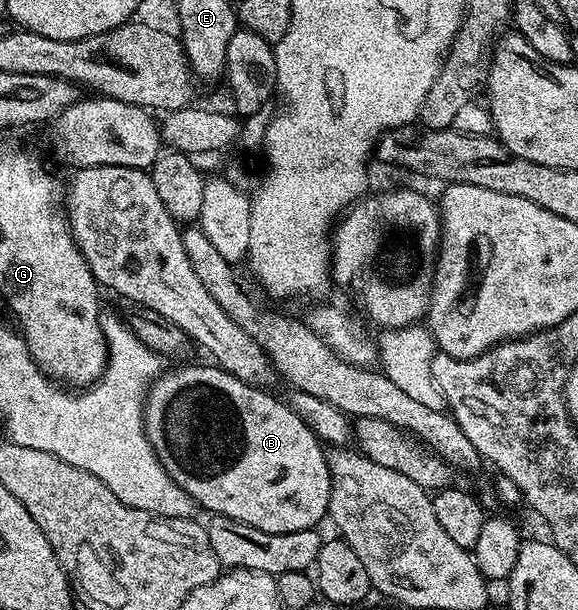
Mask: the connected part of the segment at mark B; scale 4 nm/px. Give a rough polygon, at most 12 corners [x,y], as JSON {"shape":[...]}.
{"shape":[[217,364],[159,374],[146,438],[211,515],[315,529],[327,451]]}

